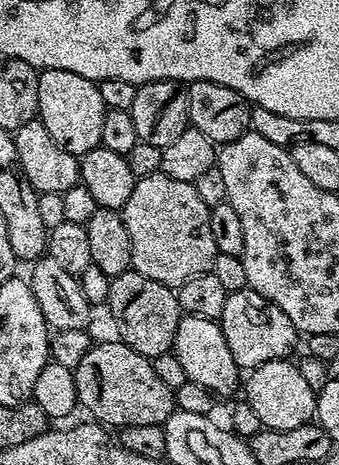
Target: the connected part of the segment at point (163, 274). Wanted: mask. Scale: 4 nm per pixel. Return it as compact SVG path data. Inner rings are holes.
M161 171L139 177L134 191L131 192L126 206L122 209L122 215L132 247L131 267L138 274L164 284L168 290L177 290L191 279L212 271L217 250L214 246L214 233L210 231L210 210L206 202L198 198L195 184L178 182L178 178L170 178Z

